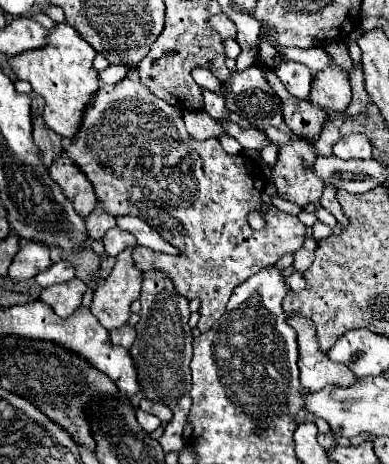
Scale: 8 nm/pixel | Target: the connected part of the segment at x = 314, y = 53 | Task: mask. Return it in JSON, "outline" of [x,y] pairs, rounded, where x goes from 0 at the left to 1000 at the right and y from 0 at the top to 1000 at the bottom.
{"outline":[[[697,93],[717,119],[728,127],[748,127],[748,131],[769,131],[779,140],[789,140],[805,157],[820,153],[825,144],[841,144],[841,136],[851,136],[846,119],[835,114],[830,101],[799,101],[799,106],[769,106],[769,101],[728,101],[717,93]]]}

